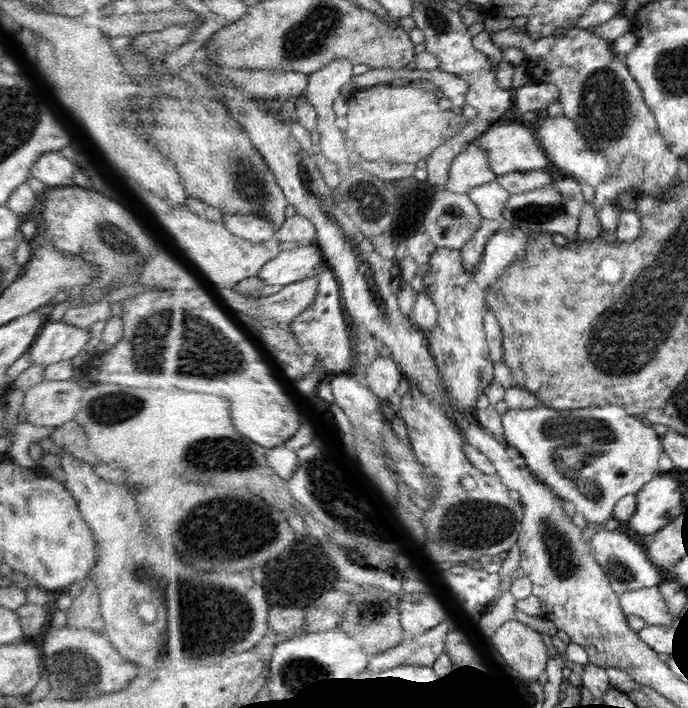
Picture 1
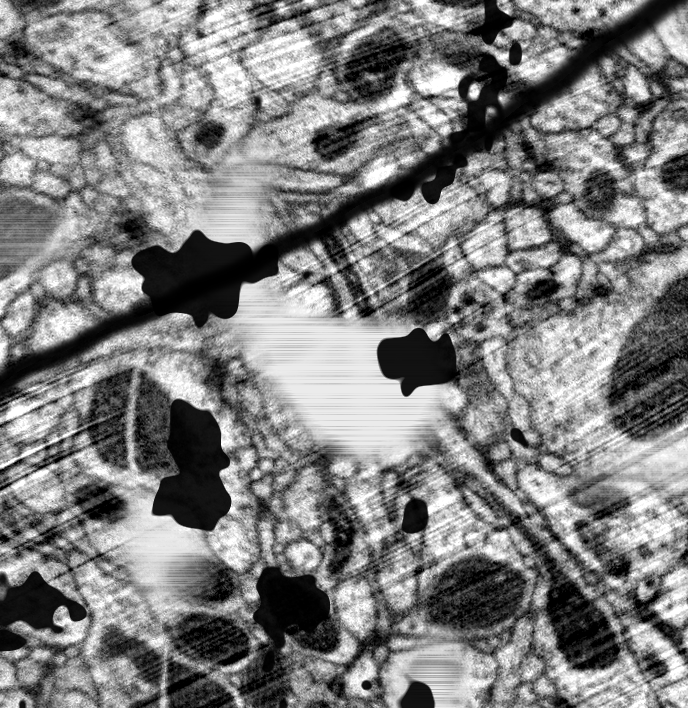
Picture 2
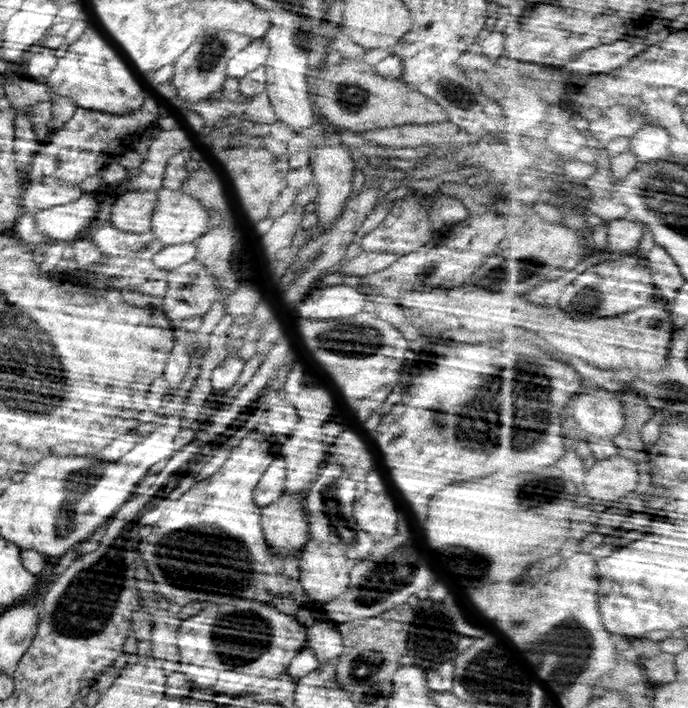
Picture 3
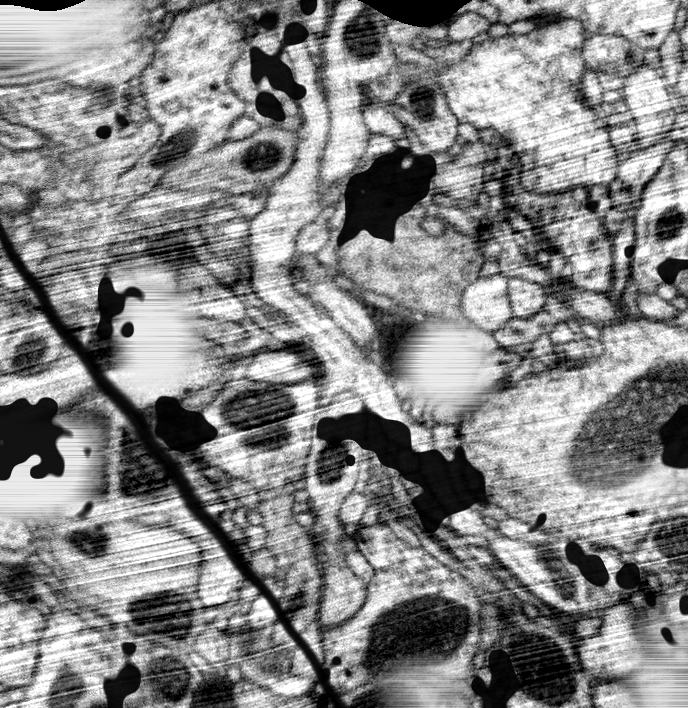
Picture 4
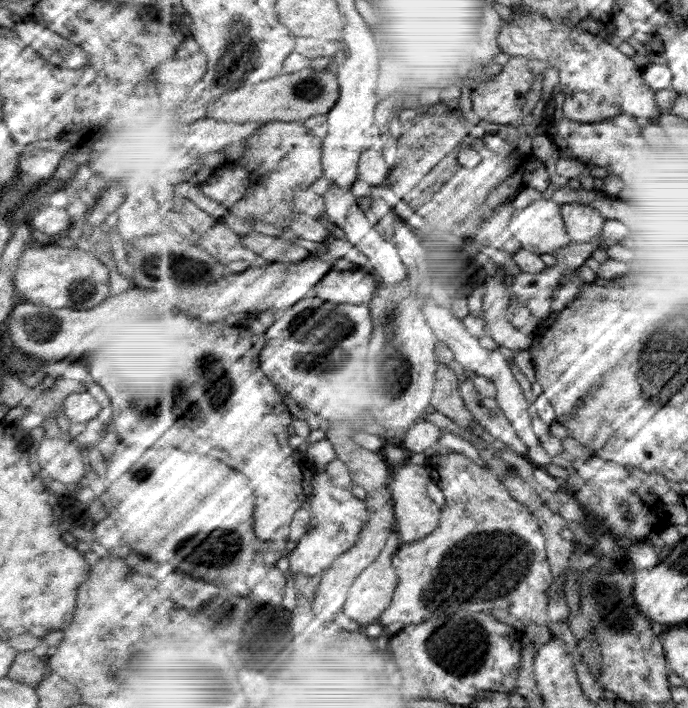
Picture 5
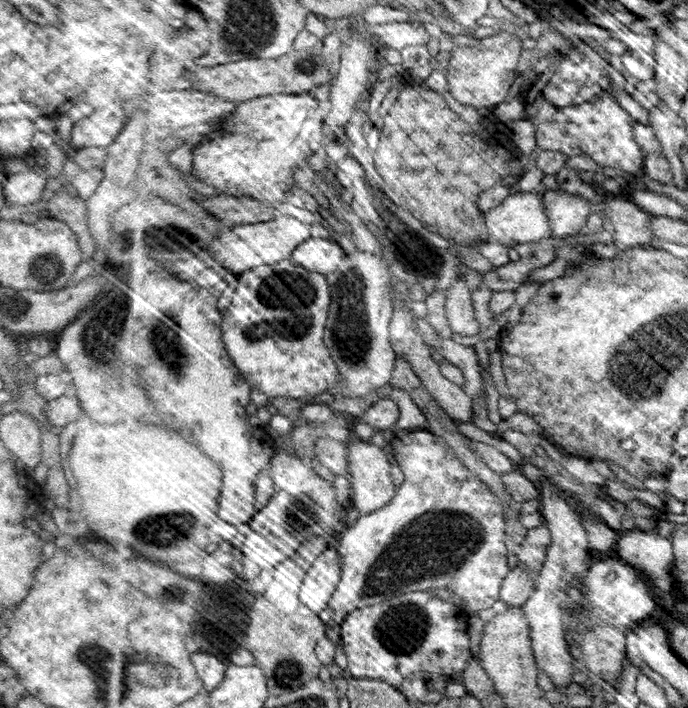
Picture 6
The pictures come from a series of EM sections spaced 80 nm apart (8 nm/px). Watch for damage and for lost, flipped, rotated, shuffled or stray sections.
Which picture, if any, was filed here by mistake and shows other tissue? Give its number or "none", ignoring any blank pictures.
none

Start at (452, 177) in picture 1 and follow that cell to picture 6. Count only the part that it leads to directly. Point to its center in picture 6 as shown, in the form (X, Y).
(521, 220)

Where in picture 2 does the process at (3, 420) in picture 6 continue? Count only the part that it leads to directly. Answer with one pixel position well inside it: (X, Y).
(37, 489)

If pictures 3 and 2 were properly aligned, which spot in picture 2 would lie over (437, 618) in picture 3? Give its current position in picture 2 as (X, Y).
(257, 657)

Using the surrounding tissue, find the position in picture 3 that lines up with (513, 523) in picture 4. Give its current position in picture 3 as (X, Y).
(114, 447)

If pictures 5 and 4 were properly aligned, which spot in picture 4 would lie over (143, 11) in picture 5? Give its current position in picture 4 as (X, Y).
(95, 96)

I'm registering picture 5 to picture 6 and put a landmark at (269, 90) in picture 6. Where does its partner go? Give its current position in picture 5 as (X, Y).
(266, 116)

